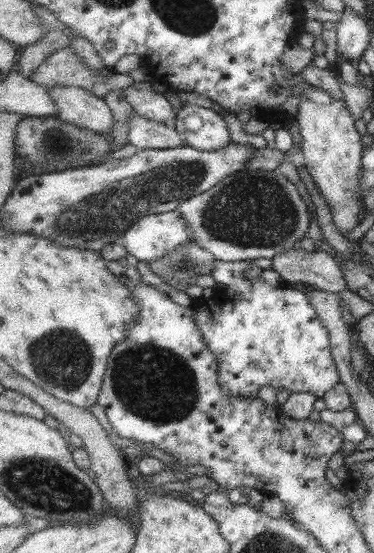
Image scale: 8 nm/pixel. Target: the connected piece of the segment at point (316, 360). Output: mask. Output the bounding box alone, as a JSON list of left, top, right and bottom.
[193,261,341,398]

